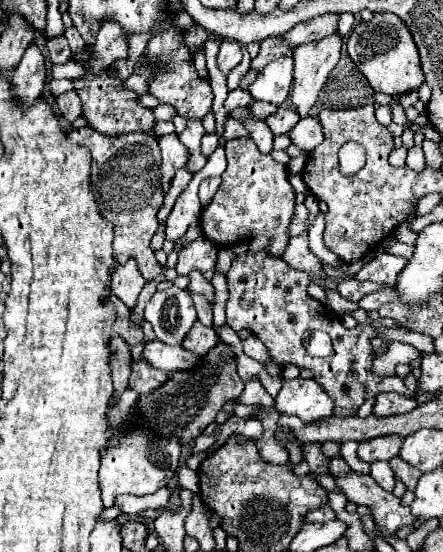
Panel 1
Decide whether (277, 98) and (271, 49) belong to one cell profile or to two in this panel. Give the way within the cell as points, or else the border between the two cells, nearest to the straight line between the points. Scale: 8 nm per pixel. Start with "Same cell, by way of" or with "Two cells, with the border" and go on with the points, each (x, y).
Two cells, with the border (258, 73), (262, 72), (276, 58), (281, 58), (282, 56), (292, 57)

